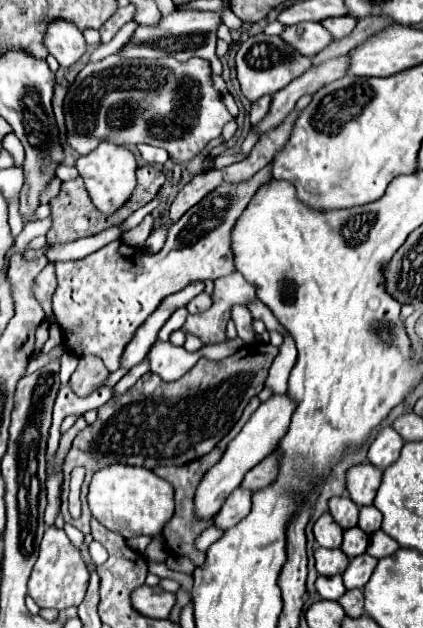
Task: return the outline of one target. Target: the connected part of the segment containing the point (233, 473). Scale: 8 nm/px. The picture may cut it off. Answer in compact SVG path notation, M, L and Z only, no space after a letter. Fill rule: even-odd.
M288 393L282 395L272 395L268 401L260 403L260 407L252 413L252 417L248 419L248 423L244 425L244 429L238 433L236 439L230 441L224 457L204 475L202 483L198 485L194 503L196 503L196 517L200 519L208 519L214 513L220 511L220 507L224 505L226 497L242 483L244 475L258 465L264 457L268 457L270 453L276 451L276 447L280 445L280 439L286 435L288 425L290 425L290 417L296 409L296 401L286 397Z

